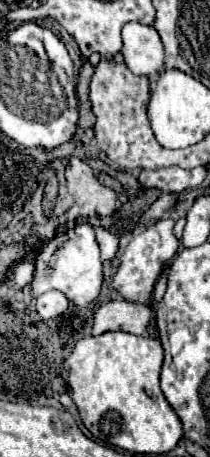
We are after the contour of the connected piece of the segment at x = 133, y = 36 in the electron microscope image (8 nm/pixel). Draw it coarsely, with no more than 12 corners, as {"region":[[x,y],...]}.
{"region":[[122,26],[124,64],[158,74],[164,48],[152,26]]}

